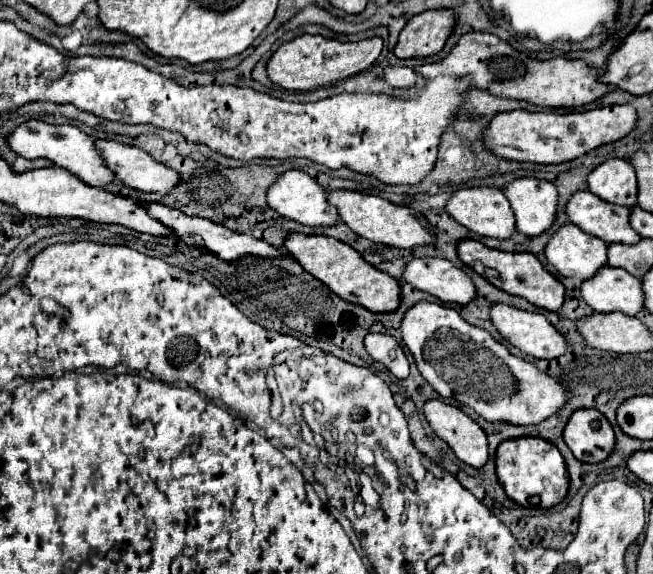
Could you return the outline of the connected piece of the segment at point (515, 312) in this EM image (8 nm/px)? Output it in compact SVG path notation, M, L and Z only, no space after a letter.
M494 305L490 311L490 317L496 329L504 335L508 343L512 343L514 347L518 347L528 355L534 355L536 359L556 359L568 351L568 341L564 333L560 333L542 313L530 313L510 305Z

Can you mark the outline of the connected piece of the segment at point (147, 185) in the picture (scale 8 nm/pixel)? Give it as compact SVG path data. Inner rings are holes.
M96 141L116 179L132 189L168 195L180 183L180 173L150 157L146 151L116 141Z

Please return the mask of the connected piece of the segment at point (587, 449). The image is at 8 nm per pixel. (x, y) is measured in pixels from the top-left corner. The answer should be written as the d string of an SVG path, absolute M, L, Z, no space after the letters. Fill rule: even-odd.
M596 409L574 411L564 429L564 441L574 457L584 463L600 463L608 459L616 445L612 425ZM594 421L598 421L600 427L594 427Z

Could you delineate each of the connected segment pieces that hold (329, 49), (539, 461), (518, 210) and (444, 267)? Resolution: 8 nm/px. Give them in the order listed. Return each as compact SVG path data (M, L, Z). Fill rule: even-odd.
M300 35L288 43L284 43L268 61L268 77L272 83L284 87L284 89L296 89L296 91L310 91L314 87L332 85L340 79L352 77L364 69L368 69L382 51L382 39L372 37L358 43L342 43L336 39L326 37L312 37L312 35Z
M520 437L500 443L496 453L496 473L506 495L522 507L550 509L566 497L570 487L568 469L558 447L552 447L552 443L540 437ZM532 497L540 497L538 505L532 505Z
M524 177L506 185L502 191L514 209L518 231L524 235L542 235L552 227L558 207L556 185Z
M440 257L412 259L404 269L404 281L438 297L444 303L468 305L478 297L470 275L448 259Z

